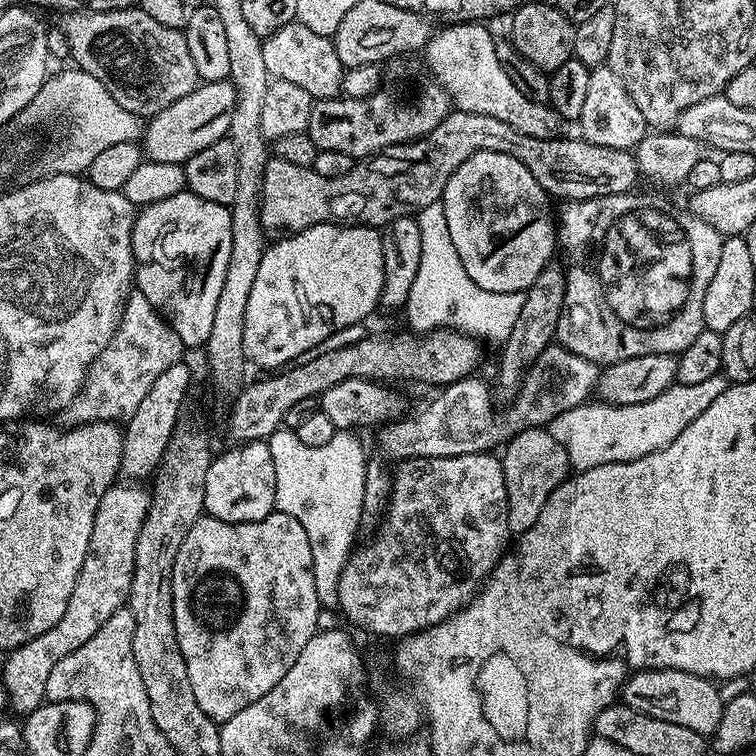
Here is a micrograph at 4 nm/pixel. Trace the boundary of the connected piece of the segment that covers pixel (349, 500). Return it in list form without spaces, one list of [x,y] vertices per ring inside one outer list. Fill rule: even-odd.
[[[330,438],[326,446],[302,446],[300,440],[300,454],[274,454],[274,478],[276,479],[276,508],[290,514],[290,518],[298,518],[302,522],[302,530],[306,530],[306,538],[310,538],[310,554],[312,555],[312,569],[314,582],[318,594],[328,598],[335,593],[336,581],[340,579],[340,570],[349,555],[348,547],[352,544],[352,535],[360,528],[360,511],[364,508],[366,490],[354,490],[354,482],[344,482],[342,488],[342,472],[335,438]]]

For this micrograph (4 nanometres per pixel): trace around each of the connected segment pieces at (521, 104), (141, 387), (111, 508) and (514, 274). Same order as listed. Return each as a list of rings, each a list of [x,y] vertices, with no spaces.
[[[460,22],[442,32],[437,31],[426,45],[428,52],[428,68],[433,77],[447,89],[455,107],[462,112],[474,114],[490,114],[490,118],[498,118],[514,130],[522,130],[522,134],[530,134],[530,138],[539,140],[581,139],[580,125],[575,120],[564,120],[549,103],[534,102],[510,82],[506,70],[502,70],[502,62],[498,62],[496,40],[480,22]]]
[[[133,291],[124,305],[115,335],[88,370],[82,400],[88,403],[91,415],[97,419],[120,420],[132,416],[150,386],[154,386],[154,378],[160,377],[169,366],[181,363],[183,356],[180,355],[185,352],[184,343],[164,317],[157,314],[140,291]]]
[[[117,482],[106,490],[106,494],[102,496],[102,502],[98,504],[98,510],[94,514],[94,530],[92,531],[92,541],[88,547],[88,557],[82,562],[82,570],[78,574],[78,582],[74,582],[74,594],[70,594],[70,606],[66,606],[66,614],[62,614],[62,618],[58,618],[58,622],[54,626],[50,626],[50,630],[46,630],[46,634],[38,634],[38,638],[34,638],[30,642],[20,645],[19,648],[11,649],[8,652],[8,661],[6,662],[6,670],[2,674],[3,687],[9,691],[9,699],[13,702],[14,708],[20,711],[20,714],[33,712],[35,708],[40,707],[46,700],[46,681],[50,678],[50,670],[54,670],[54,666],[58,666],[58,662],[62,662],[62,658],[66,658],[66,654],[74,654],[74,650],[78,650],[78,646],[82,646],[86,642],[90,642],[90,638],[94,638],[94,634],[98,634],[98,630],[102,628],[102,622],[106,622],[106,618],[110,618],[110,614],[114,614],[122,607],[125,607],[130,594],[130,586],[134,578],[134,562],[136,561],[136,551],[138,550],[138,534],[142,534],[142,526],[148,517],[148,508],[152,505],[152,496],[144,488],[139,488],[136,482]]]
[[[475,152],[473,156],[466,158],[466,162],[462,162],[462,166],[458,166],[458,170],[454,170],[454,174],[450,174],[444,187],[442,203],[446,210],[446,226],[450,226],[450,242],[454,242],[454,250],[458,250],[458,258],[462,258],[462,266],[466,266],[466,274],[470,274],[482,290],[524,292],[543,277],[540,275],[543,274],[544,267],[547,266],[548,259],[552,256],[552,251],[557,251],[558,248],[558,232],[554,227],[554,208],[552,212],[551,206],[548,205],[550,203],[548,193],[542,186],[538,186],[534,174],[530,174],[530,170],[526,170],[526,166],[518,162],[518,158],[510,158],[510,154]]]

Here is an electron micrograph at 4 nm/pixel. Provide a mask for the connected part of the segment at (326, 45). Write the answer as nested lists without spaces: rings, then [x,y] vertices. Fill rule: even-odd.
[[[293,22],[286,24],[263,37],[262,58],[266,58],[269,77],[294,82],[302,86],[314,98],[336,98],[341,95],[340,72],[342,65],[336,47],[327,36],[314,34],[305,24]]]

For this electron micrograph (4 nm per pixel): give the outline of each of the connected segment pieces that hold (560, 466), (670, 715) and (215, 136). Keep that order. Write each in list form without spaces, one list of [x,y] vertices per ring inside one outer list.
[[[547,427],[521,428],[515,433],[516,437],[505,446],[502,451],[504,466],[504,482],[506,484],[506,498],[508,499],[508,530],[512,534],[523,534],[538,522],[538,514],[542,514],[542,506],[554,494],[554,490],[570,475],[568,455],[562,445],[548,433]]]
[[[643,667],[624,680],[618,689],[618,696],[623,704],[642,714],[650,714],[650,718],[675,722],[677,726],[686,726],[694,730],[694,734],[708,738],[718,730],[725,702],[725,697],[720,696],[715,686],[709,677],[690,674],[686,670]]]
[[[231,79],[201,83],[186,98],[174,102],[157,116],[151,117],[143,129],[142,152],[154,163],[183,165],[198,150],[206,150],[214,142],[225,139],[232,130],[232,115],[236,109],[236,86]]]

